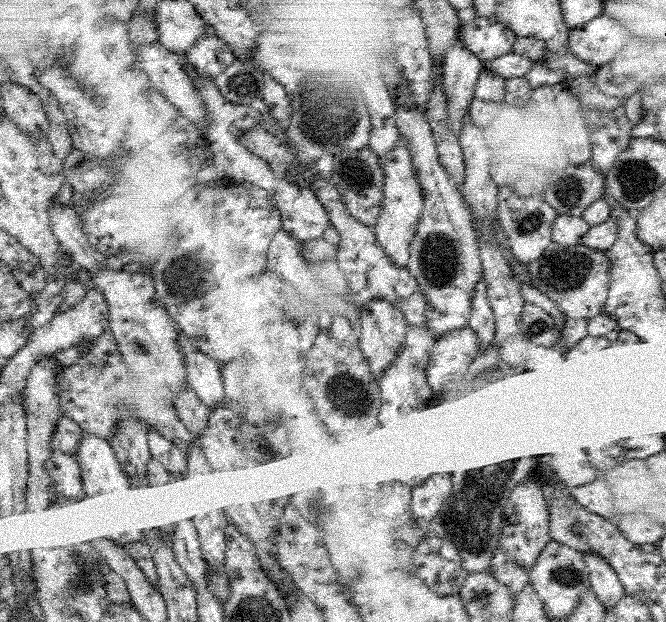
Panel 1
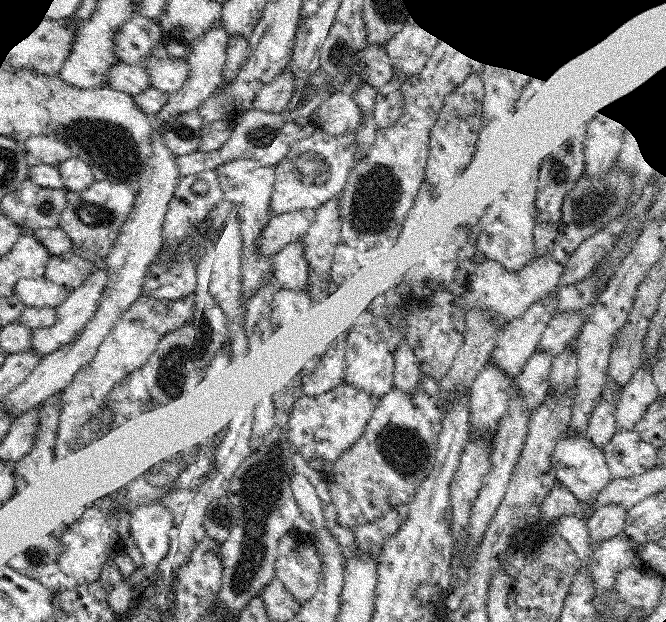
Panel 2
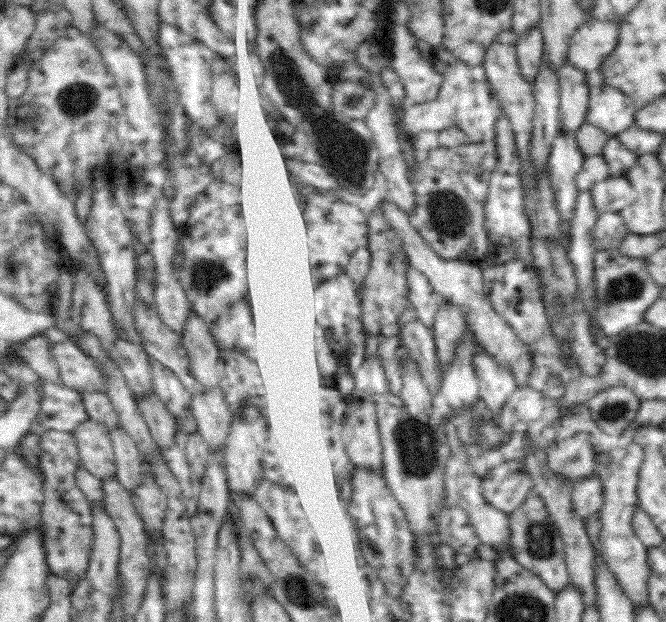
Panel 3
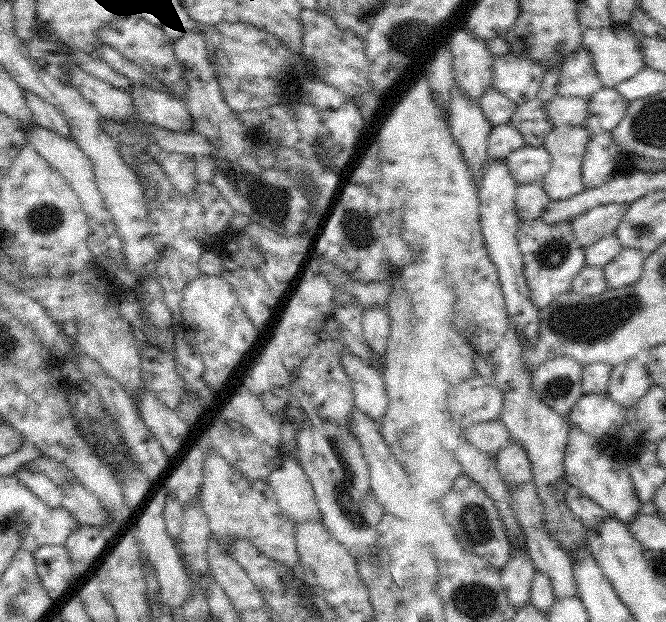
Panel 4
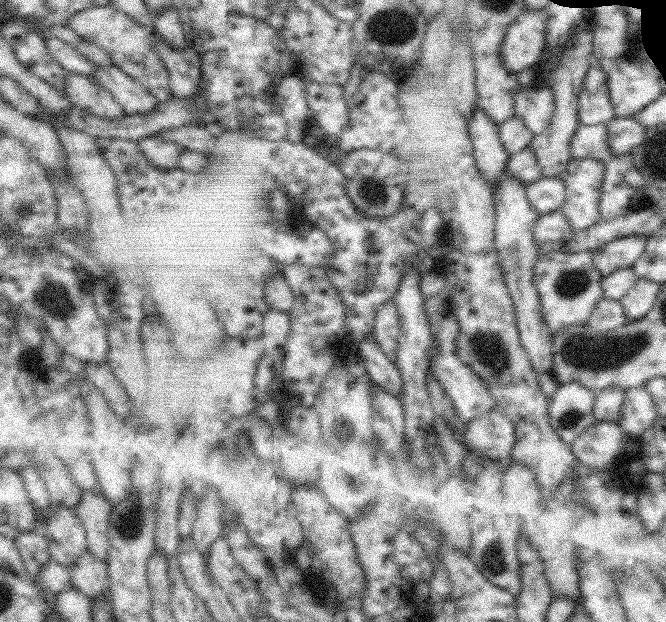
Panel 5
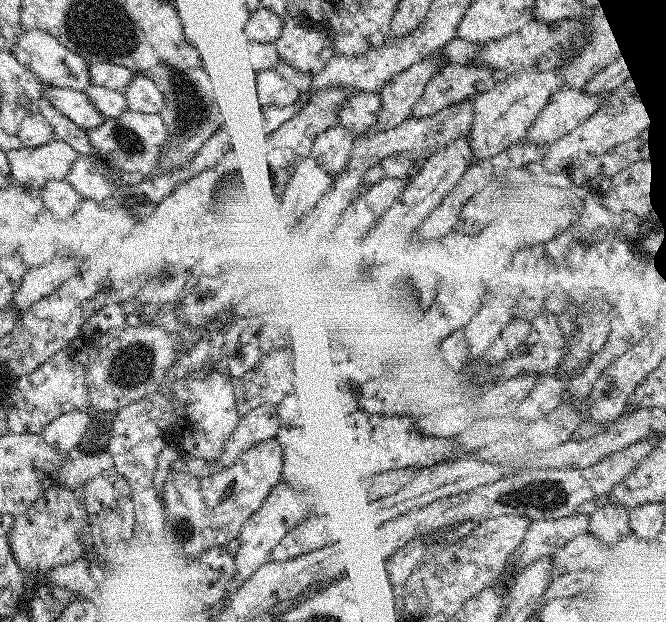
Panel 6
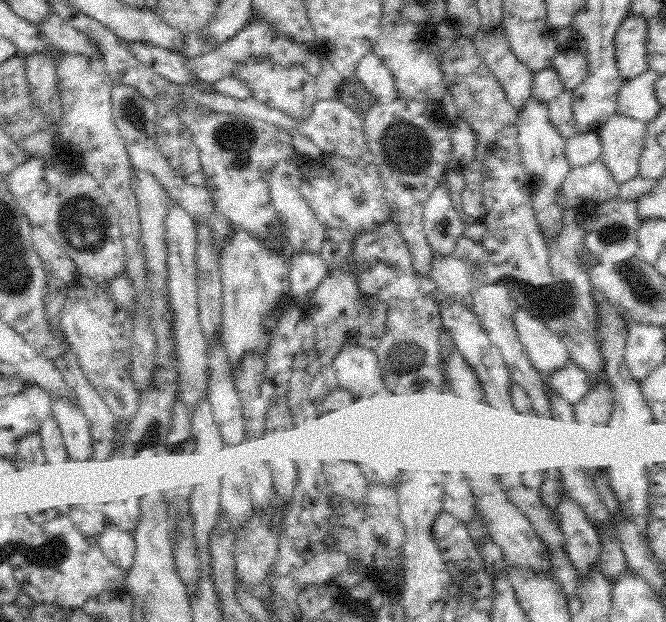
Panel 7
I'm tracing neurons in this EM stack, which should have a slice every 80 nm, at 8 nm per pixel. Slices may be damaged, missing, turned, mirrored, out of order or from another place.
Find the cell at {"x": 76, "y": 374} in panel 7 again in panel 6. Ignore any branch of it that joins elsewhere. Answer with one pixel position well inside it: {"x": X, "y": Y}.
{"x": 545, "y": 536}

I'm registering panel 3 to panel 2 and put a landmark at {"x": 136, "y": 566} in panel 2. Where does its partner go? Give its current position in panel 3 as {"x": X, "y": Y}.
{"x": 408, "y": 49}

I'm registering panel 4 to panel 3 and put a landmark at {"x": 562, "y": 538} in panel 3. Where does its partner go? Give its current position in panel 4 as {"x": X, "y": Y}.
{"x": 500, "y": 521}

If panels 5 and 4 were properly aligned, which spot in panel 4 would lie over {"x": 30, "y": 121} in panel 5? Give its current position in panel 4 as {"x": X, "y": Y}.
{"x": 49, "y": 129}

